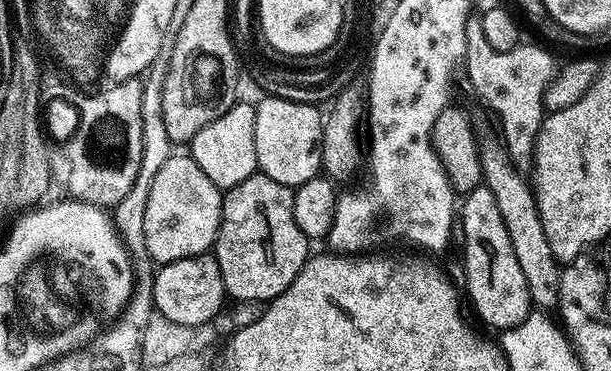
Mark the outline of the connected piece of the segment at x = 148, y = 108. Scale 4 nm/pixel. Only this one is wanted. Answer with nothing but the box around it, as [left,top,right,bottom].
[111,50,175,324]

